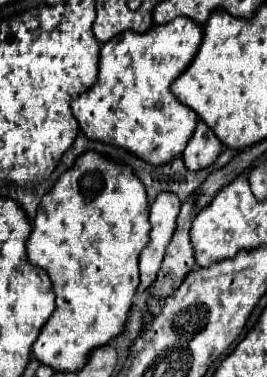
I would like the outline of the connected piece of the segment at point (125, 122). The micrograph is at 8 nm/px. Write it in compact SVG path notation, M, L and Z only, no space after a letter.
M177 17L165 25L151 27L147 33L125 31L103 43L97 81L73 103L73 115L81 133L91 141L121 147L153 165L169 163L175 155L181 155L199 117L179 103L169 87L189 67L201 39L201 25Z

